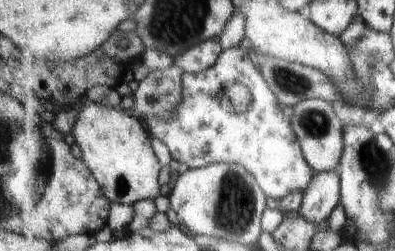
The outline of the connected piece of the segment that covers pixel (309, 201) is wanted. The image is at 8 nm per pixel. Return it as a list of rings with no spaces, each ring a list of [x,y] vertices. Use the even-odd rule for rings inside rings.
[[[340,171],[316,173],[304,194],[305,202],[300,211],[301,214],[318,225],[329,220],[342,203]]]

